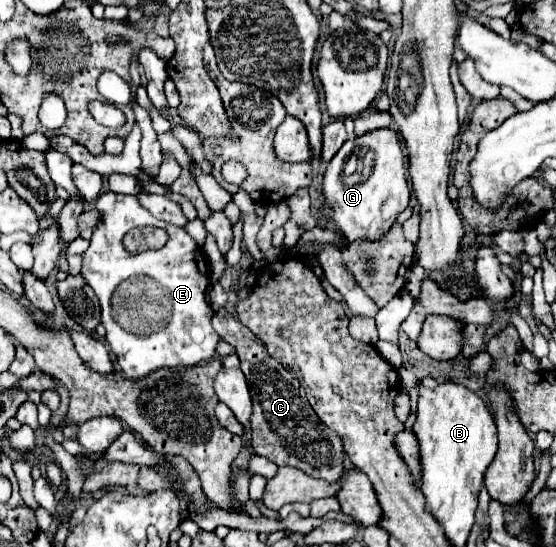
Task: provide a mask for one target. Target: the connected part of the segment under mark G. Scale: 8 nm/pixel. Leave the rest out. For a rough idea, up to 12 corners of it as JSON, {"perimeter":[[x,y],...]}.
{"perimeter":[[396,130],[346,140],[322,198],[344,242],[384,238],[410,202]]}

